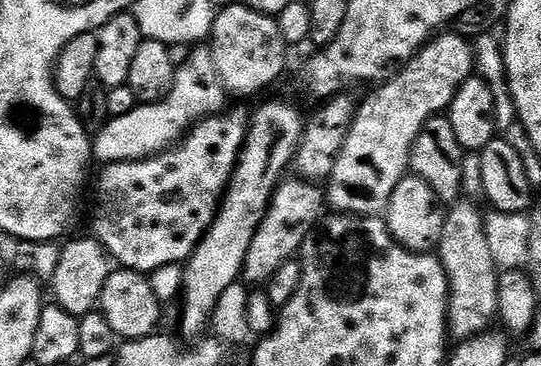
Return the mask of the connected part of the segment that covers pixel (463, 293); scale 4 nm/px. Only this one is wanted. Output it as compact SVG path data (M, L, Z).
M460 201L446 212L443 220L443 233L437 240L438 256L443 260L443 267L447 271L447 277L451 284L451 302L449 304L449 331L456 340L470 339L492 326L491 318L498 316L499 312L499 284L500 272L497 270L492 250L489 249L489 237L487 236L487 220L484 212L479 212L475 203Z

